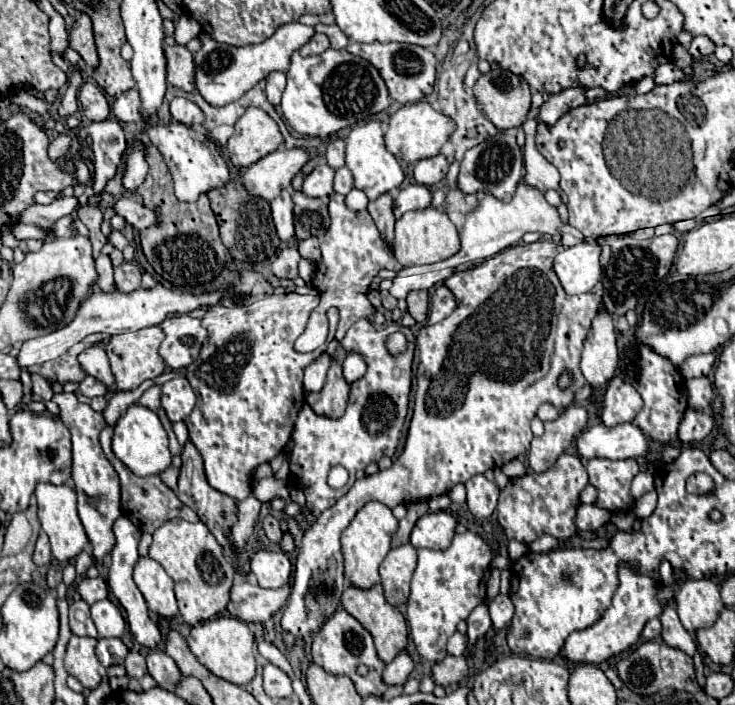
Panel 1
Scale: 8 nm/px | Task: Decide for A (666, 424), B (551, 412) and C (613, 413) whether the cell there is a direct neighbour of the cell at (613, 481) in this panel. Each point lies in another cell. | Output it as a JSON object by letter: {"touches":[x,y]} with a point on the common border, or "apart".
{"A":"apart","B":"apart","C":"apart"}

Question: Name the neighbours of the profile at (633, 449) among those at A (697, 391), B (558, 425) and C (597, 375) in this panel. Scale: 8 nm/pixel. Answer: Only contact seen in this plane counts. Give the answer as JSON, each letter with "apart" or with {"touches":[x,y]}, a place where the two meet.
{"A":"apart","B":{"touches":[579,433]},"C":"apart"}

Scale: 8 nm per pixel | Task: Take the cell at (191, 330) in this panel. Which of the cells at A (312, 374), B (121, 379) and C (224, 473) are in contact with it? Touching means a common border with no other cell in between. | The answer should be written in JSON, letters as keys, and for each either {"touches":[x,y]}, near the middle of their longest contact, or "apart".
{"A":"apart","B":{"touches":[159,345]},"C":{"touches":[202,344]}}

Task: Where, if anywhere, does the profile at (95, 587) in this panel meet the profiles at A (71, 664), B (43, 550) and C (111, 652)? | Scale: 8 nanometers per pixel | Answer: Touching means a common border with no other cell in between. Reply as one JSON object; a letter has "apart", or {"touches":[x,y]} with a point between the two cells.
{"A":"apart","B":"apart","C":"apart"}

